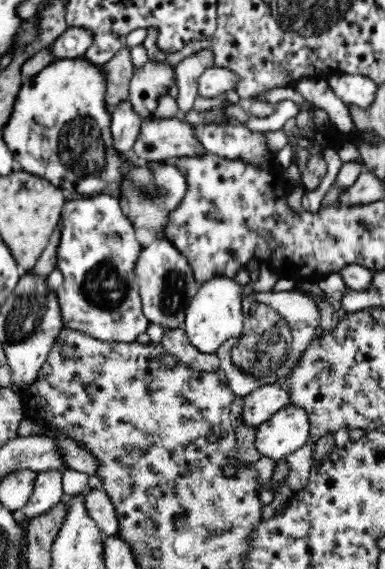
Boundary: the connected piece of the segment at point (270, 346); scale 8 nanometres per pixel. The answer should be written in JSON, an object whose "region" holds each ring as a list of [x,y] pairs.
{"region":[[[300,291],[252,292],[242,298],[243,329],[240,337],[228,338],[216,352],[220,359],[219,368],[225,372],[229,387],[234,395],[246,396],[262,385],[275,383],[286,378],[294,368],[297,360],[308,348],[310,341],[316,336],[316,328],[320,325],[320,313],[314,297]]]}

